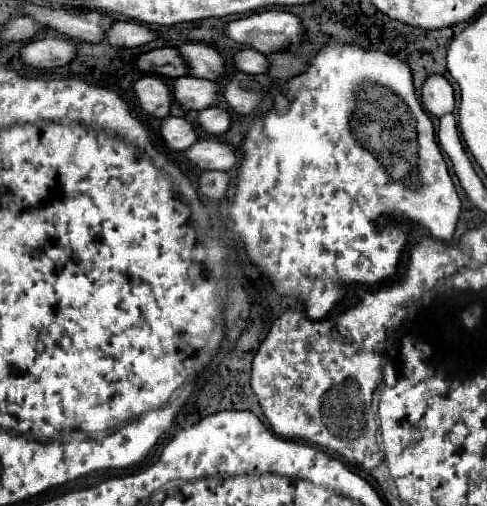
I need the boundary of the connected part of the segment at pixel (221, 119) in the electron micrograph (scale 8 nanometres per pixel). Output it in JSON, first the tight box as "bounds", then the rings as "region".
{"bounds":[197,106,231,136],"region":[[[213,106],[213,108],[207,108],[207,110],[201,110],[199,112],[197,124],[199,124],[201,130],[217,136],[217,134],[223,134],[223,132],[229,130],[231,116],[229,116],[227,110],[223,110],[219,106]]]}

